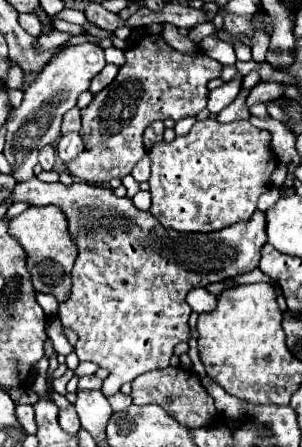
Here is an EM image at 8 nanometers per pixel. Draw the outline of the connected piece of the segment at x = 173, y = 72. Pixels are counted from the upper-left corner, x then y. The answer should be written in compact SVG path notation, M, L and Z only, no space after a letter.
M153 33L143 35L131 49L127 49L125 59L127 59L125 65L119 67L119 73L113 79L113 83L103 91L99 91L93 97L93 101L81 111L83 127L79 135L85 141L85 151L67 165L67 171L85 183L93 183L93 185L109 183L113 177L121 179L127 173L131 173L131 169L145 155L143 131L147 129L147 125L151 125L153 121L165 121L165 119L179 121L185 117L195 117L201 109L207 107L207 99L209 99L207 83L215 77L221 77L223 71L223 65L207 57L205 53L181 53L169 47L161 35L153 35Z

